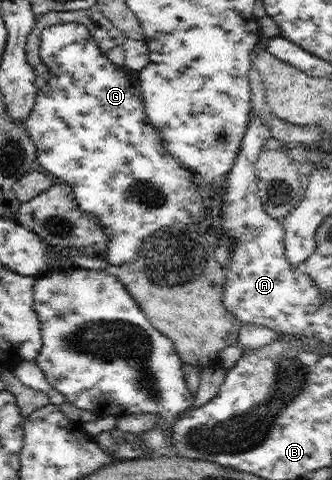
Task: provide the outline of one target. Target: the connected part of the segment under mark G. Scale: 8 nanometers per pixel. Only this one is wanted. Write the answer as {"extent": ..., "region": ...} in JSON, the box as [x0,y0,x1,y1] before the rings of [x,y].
{"extent":[25,22,206,270],"region":[[[70,22],[70,24],[56,24],[42,29],[40,35],[41,41],[39,46],[40,58],[44,64],[49,66],[52,74],[50,80],[47,80],[45,87],[42,87],[37,92],[37,97],[34,103],[34,108],[30,116],[25,120],[25,129],[28,131],[29,138],[36,147],[36,158],[38,162],[51,172],[54,176],[62,178],[65,183],[70,185],[73,190],[73,195],[76,198],[77,205],[81,208],[82,212],[95,216],[100,223],[104,233],[108,235],[108,248],[106,248],[105,260],[111,267],[111,270],[116,266],[124,263],[134,263],[138,258],[138,250],[142,247],[142,241],[147,237],[158,233],[160,229],[167,228],[168,226],[181,225],[190,226],[190,224],[198,224],[202,222],[202,218],[206,216],[206,206],[204,200],[198,193],[198,185],[195,183],[197,180],[197,172],[192,172],[188,167],[182,164],[175,156],[172,156],[166,147],[163,147],[162,135],[158,129],[149,121],[145,102],[141,93],[141,84],[139,81],[139,74],[129,73],[123,64],[116,65],[109,58],[109,54],[103,53],[98,44],[95,43],[92,32],[82,24]]]}

